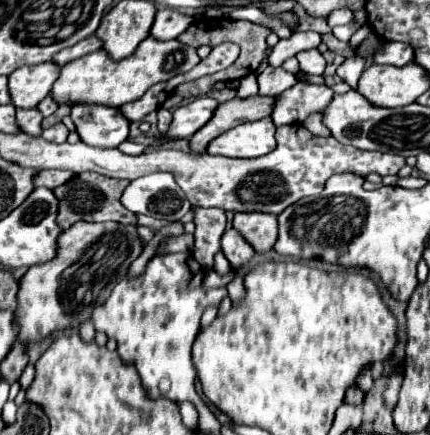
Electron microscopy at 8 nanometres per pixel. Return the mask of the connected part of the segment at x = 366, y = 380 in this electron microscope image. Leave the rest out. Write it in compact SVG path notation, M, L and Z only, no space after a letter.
M370 366L360 370L360 378L356 378L356 384L360 386L362 392L368 392L372 388L372 368Z

